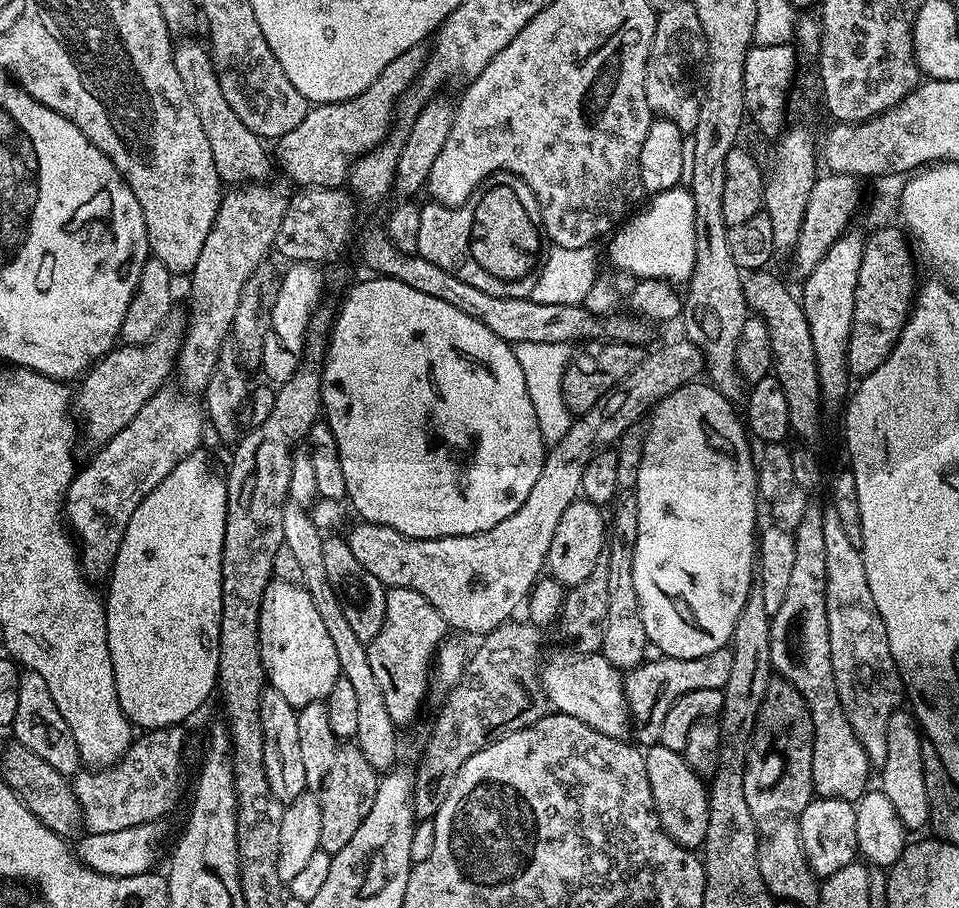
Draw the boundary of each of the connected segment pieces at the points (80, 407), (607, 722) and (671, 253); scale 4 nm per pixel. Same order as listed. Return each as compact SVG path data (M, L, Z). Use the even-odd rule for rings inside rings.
M176 318L160 328L159 338L150 341L146 346L124 344L107 352L101 360L97 360L79 381L80 389L74 392L74 412L82 425L82 432L93 440L96 446L105 444L118 430L125 428L146 406L152 395L165 387L164 380L174 372L176 355L180 352L182 324ZM77 412L77 413L76 413ZM80 415L80 416L79 416ZM84 423L84 424L83 424Z
M599 651L588 655L567 654L543 661L538 672L544 699L555 711L578 718L586 726L615 740L624 740L630 732L628 703L624 697L621 669L613 666Z
M677 186L657 192L651 197L652 200L640 213L629 215L611 233L608 244L608 256L612 259L614 269L628 272L630 275L641 280L663 280L680 286L692 277L694 268L694 198L687 187Z

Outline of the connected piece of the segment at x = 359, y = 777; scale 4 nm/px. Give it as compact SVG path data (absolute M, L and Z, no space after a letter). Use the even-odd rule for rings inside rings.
M323 700L310 702L305 708L298 711L298 747L302 749L302 766L306 766L306 782L314 793L322 810L322 838L320 839L321 852L337 852L354 838L358 826L366 822L366 814L370 814L370 806L374 806L374 794L378 794L380 776L370 762L366 762L366 754L354 742L340 739L334 730L330 730L330 718L326 714Z

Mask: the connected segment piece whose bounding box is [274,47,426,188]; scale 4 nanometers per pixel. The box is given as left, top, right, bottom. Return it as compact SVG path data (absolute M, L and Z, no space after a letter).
M423 47L411 48L406 54L398 54L398 58L394 58L394 62L390 62L390 66L386 66L386 70L382 70L382 74L378 74L375 82L366 90L362 90L362 94L337 104L317 104L309 107L306 118L302 118L302 122L294 126L290 134L279 137L274 144L276 156L280 159L280 168L289 176L287 179L293 185L296 183L296 186L305 188L341 187L347 181L348 172L352 169L356 157L372 151L373 148L379 148L388 139L394 128L392 116L394 120L398 101L411 88L417 76L424 69L425 59L426 52Z

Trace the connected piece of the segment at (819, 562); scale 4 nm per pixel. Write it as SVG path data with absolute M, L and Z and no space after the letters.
M809 506L806 514L802 514L802 522L798 522L798 526L794 530L794 567L790 573L790 586L786 589L786 599L783 600L782 606L778 606L776 612L771 613L772 629L770 630L770 658L775 675L779 679L786 680L793 684L798 690L798 694L802 694L802 698L806 702L806 706L810 710L810 718L814 718L814 762L812 763L812 790L817 797L825 800L850 800L857 801L865 792L869 791L868 772L870 773L870 765L868 763L868 755L866 750L862 750L862 742L858 742L858 738L854 734L854 730L850 726L850 722L846 718L846 714L842 710L842 702L838 698L838 686L834 682L834 666L830 662L830 630L826 622L826 545L824 545L822 535L822 518L824 517L824 508L818 506Z

